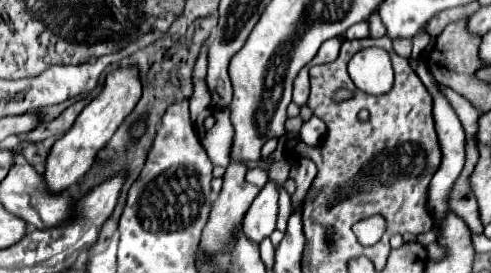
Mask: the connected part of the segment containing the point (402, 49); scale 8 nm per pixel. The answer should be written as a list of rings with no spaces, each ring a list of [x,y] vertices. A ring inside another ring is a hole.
[[[393,39],[393,49],[405,59],[409,59],[411,55],[411,45],[413,45],[413,39]]]

